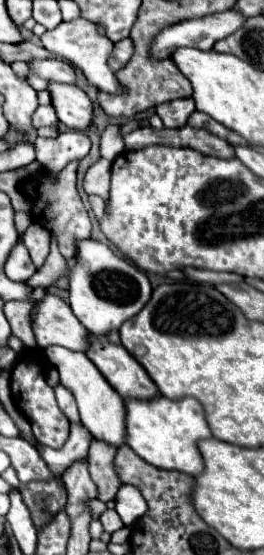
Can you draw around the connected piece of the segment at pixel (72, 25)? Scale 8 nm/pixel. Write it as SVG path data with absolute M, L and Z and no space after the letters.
M74 19L74 21L68 21L68 23L60 23L56 29L46 31L40 39L42 39L42 45L48 51L62 55L64 59L72 61L74 67L82 69L88 83L96 85L100 91L110 91L110 93L120 93L122 91L122 87L116 81L116 75L108 67L108 57L112 53L112 43L110 43L108 37L98 33L98 27L94 23L90 23L86 19Z

